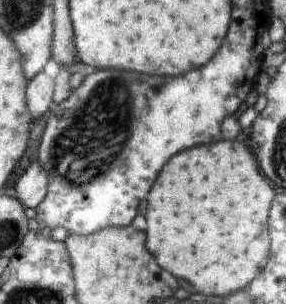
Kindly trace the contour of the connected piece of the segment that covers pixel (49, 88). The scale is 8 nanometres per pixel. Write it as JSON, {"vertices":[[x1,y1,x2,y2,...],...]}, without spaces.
{"vertices":[[43,70,29,80,26,89,26,106,32,119,40,118,53,105,54,80,53,72]]}

